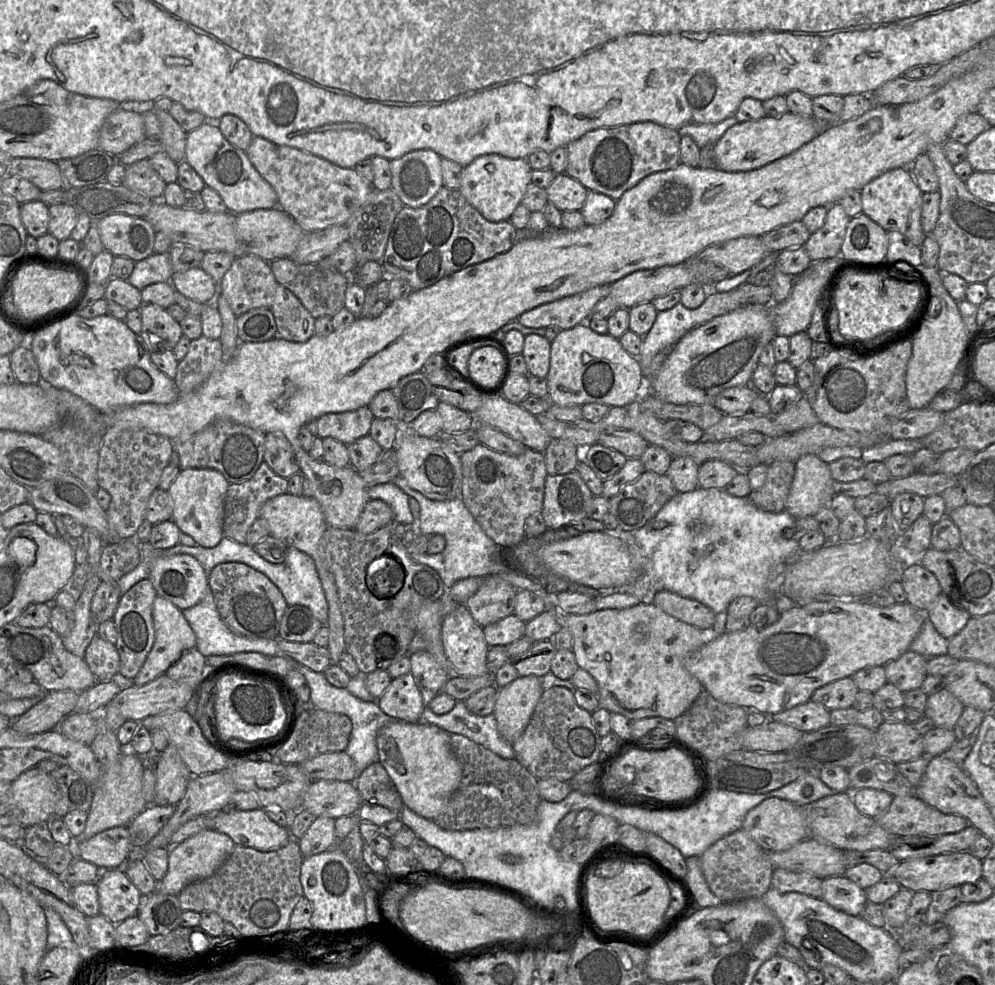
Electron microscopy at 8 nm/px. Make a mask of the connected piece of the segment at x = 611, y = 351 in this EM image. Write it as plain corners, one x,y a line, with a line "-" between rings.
587,323
563,329
551,342
550,367
546,377
548,398
560,407
605,404
625,406
641,398
645,380
637,357
630,355
619,339
594,332

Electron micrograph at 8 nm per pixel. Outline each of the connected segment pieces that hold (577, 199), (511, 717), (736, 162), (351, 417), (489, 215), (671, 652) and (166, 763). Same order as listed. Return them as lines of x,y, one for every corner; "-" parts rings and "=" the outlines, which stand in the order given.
566,173
556,174
545,190
548,202
561,212
580,211
588,194
587,188
=
533,675
519,676
498,690
493,714
500,735
508,743
524,732
543,692
541,677
=
791,112
780,117
766,115
758,120
738,122
728,128
713,145
715,166
727,172
755,170
791,154
815,138
819,132
819,121
=
368,406
353,411
324,414
317,419
318,437
331,437
348,445
369,434
373,419
=
498,154
483,155
463,167
459,191
488,221
508,221
531,182
531,172
532,168
526,159
511,159
=
649,599
643,600
641,603
624,609
603,609
594,610
586,615
563,614
558,612
559,628
566,627
572,635
572,648
578,667
587,671
596,680
598,684
598,698
600,706
605,707
611,713
619,713
627,717
631,721
649,718
663,717
673,720
682,715
692,705
695,699
704,690
701,682
693,676
683,664
687,655
700,649
707,641
709,641
709,632
705,632
693,625
687,624
667,613
653,604
=
171,744
157,755
153,767
156,772
154,804
175,806
184,796
191,778
188,768

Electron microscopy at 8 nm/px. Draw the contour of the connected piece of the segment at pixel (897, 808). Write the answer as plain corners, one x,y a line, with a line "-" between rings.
915,795
893,796
888,810
875,820
892,836
937,836
960,832
969,825
966,818
945,814

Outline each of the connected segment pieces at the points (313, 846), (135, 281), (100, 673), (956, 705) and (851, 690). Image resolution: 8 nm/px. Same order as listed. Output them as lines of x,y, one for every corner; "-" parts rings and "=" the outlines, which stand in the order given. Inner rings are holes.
318,816
298,840
303,858
319,854
338,846
335,835
335,819
=
169,251
154,252
150,256
135,262
133,272
127,281
142,291
148,285
171,281
173,275
=
96,635
88,645
84,660
97,681
117,678
120,658
115,646
=
943,688
928,696
924,715
933,722
934,727
953,730
963,709
963,703
=
845,677
816,689
810,700
821,703
829,711
846,709
853,705
858,692
852,677

